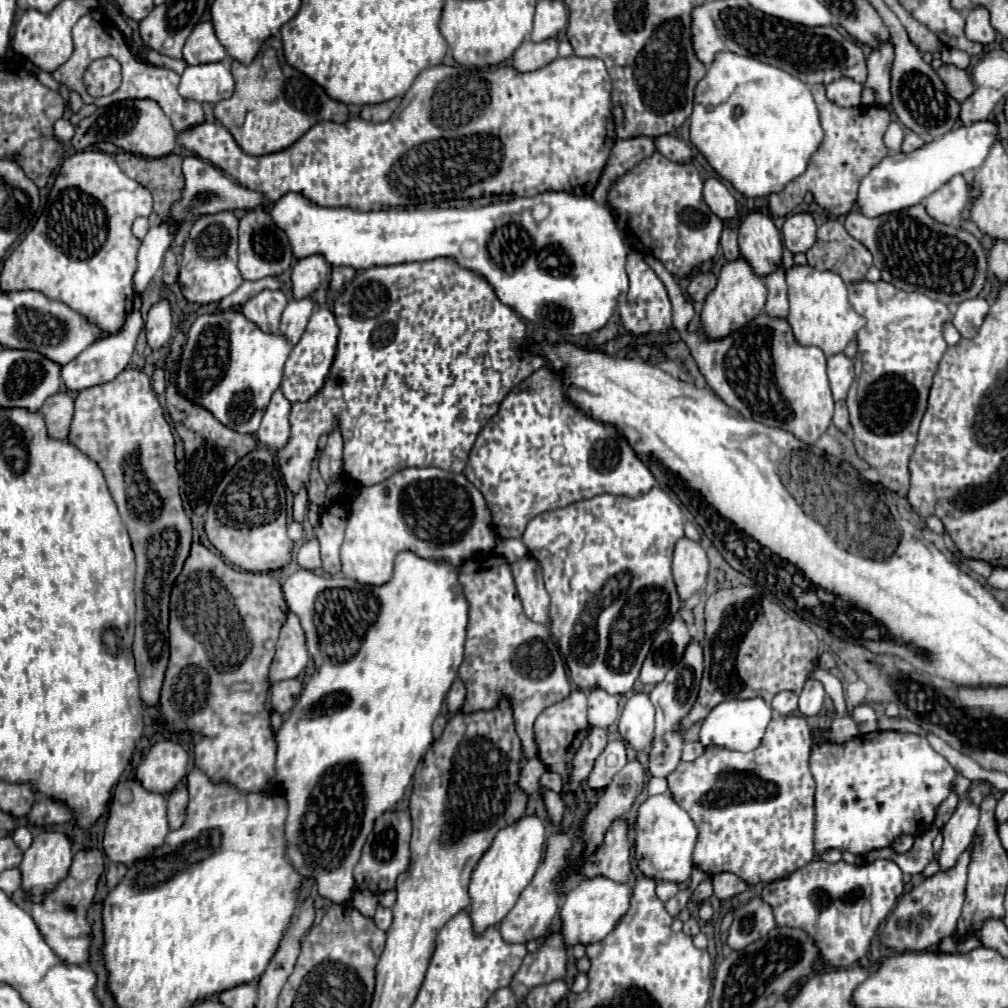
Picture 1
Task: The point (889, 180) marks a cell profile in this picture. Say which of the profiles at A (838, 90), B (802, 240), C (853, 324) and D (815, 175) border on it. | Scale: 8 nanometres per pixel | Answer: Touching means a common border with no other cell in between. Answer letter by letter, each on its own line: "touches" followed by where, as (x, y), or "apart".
A: apart
B: apart
C: apart
D: touches (865, 176)

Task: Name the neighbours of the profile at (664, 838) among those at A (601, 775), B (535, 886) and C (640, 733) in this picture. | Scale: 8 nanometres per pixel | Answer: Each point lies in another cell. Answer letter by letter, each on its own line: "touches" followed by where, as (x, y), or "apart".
A: apart
B: touches (632, 851)
C: apart

